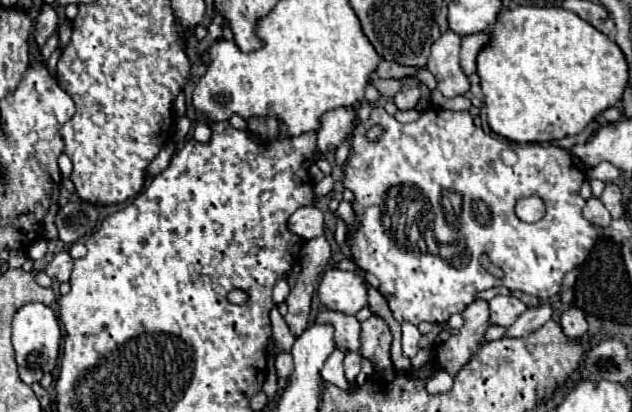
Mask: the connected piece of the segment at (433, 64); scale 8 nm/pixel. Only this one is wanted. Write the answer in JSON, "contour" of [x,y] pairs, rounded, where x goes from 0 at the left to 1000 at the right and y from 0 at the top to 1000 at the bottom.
{"contour":[[[706,73],[693,102],[684,107],[684,131],[677,141],[677,170],[687,180],[693,199],[693,218],[706,238],[718,238],[734,228],[744,214],[741,189],[734,184],[725,146],[728,126],[728,87]]]}

